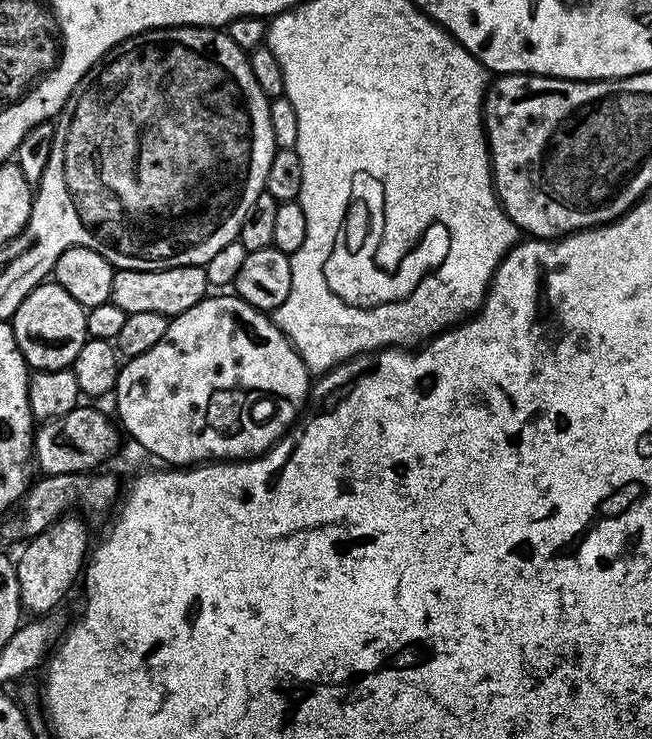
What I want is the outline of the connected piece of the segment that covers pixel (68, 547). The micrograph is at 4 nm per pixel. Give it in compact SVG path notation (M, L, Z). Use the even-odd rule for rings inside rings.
M65 514L50 525L40 535L31 537L20 558L15 561L18 574L20 605L31 615L41 616L51 613L66 594L74 580L79 579L86 563L90 542L88 530L81 517Z

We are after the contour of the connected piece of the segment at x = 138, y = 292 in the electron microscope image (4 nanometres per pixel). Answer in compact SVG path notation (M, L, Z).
M198 264L154 270L153 272L139 272L122 268L112 273L110 300L126 313L142 314L147 310L171 318L190 310L190 306L194 306L198 301L204 299L209 292L208 275L204 267Z

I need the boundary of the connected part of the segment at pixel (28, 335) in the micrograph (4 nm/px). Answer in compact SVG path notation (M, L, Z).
M55 282L39 284L30 295L18 306L10 321L14 330L14 338L18 342L18 350L22 350L22 358L28 363L29 369L45 372L46 370L62 370L72 368L78 352L90 337L85 308L62 286Z

